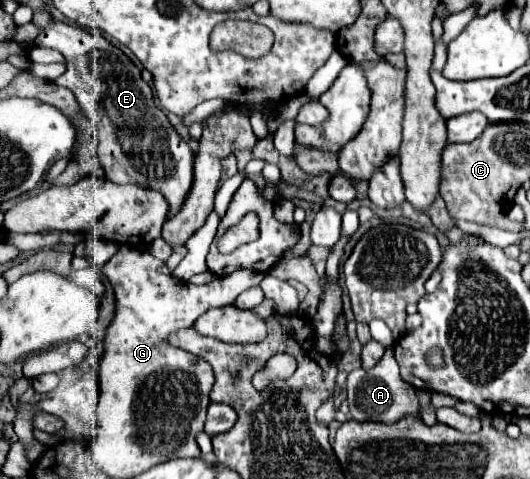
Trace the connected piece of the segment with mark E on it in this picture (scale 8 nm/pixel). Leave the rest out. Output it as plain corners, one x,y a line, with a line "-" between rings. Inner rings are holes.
51,18
49,28
45,28
35,38
35,44
59,50
65,56
67,70
55,82
59,86
69,88
75,94
83,114
91,122
97,124
97,128
99,128
97,154
103,164
105,176
117,184
137,184
141,188
151,188
151,190
161,192
169,202
167,220
173,218
177,214
177,210
181,210
181,206
185,204
185,198
193,184
193,154
191,154
189,144
173,130
167,116
153,104
153,92
151,92
149,84
141,78
139,68
119,48
115,48
111,42
107,42
103,36
93,34
81,26
59,22
55,18

